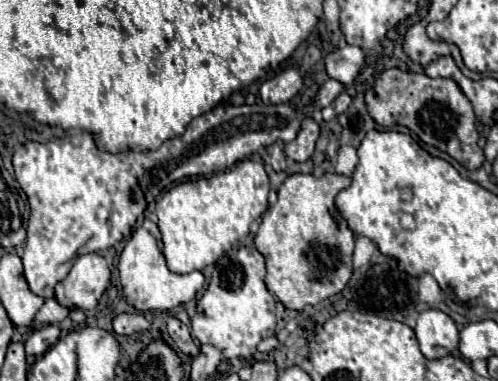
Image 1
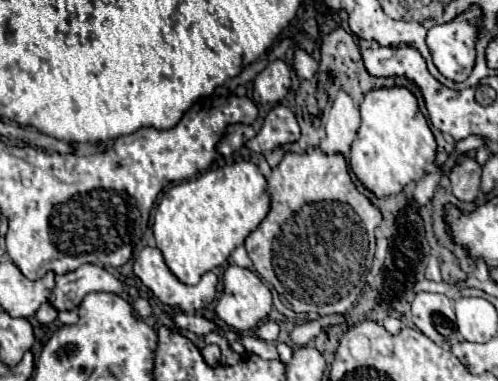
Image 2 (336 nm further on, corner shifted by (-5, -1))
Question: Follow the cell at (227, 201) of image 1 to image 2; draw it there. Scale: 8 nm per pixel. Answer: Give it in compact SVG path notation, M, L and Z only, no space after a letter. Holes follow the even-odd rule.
M242 160L182 181L162 195L152 231L166 265L182 283L196 285L206 271L224 265L230 253L260 225L270 209L266 185L258 165Z

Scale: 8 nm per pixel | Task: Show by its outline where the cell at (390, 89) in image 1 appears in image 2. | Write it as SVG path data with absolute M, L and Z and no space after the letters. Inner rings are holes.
M460 157L460 161L450 171L452 193L462 201L474 201L480 193L480 175L482 167L474 157Z

